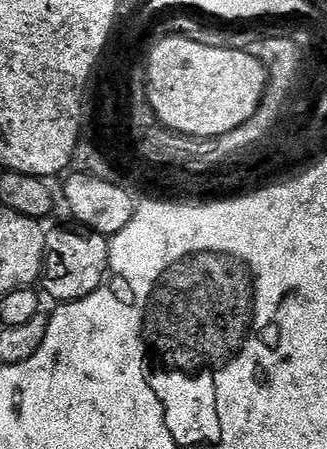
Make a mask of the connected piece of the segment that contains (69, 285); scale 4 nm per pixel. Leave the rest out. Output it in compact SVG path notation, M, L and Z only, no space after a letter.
M80 226L73 227L56 228L44 238L42 285L56 302L81 300L94 294L109 274L109 237Z

